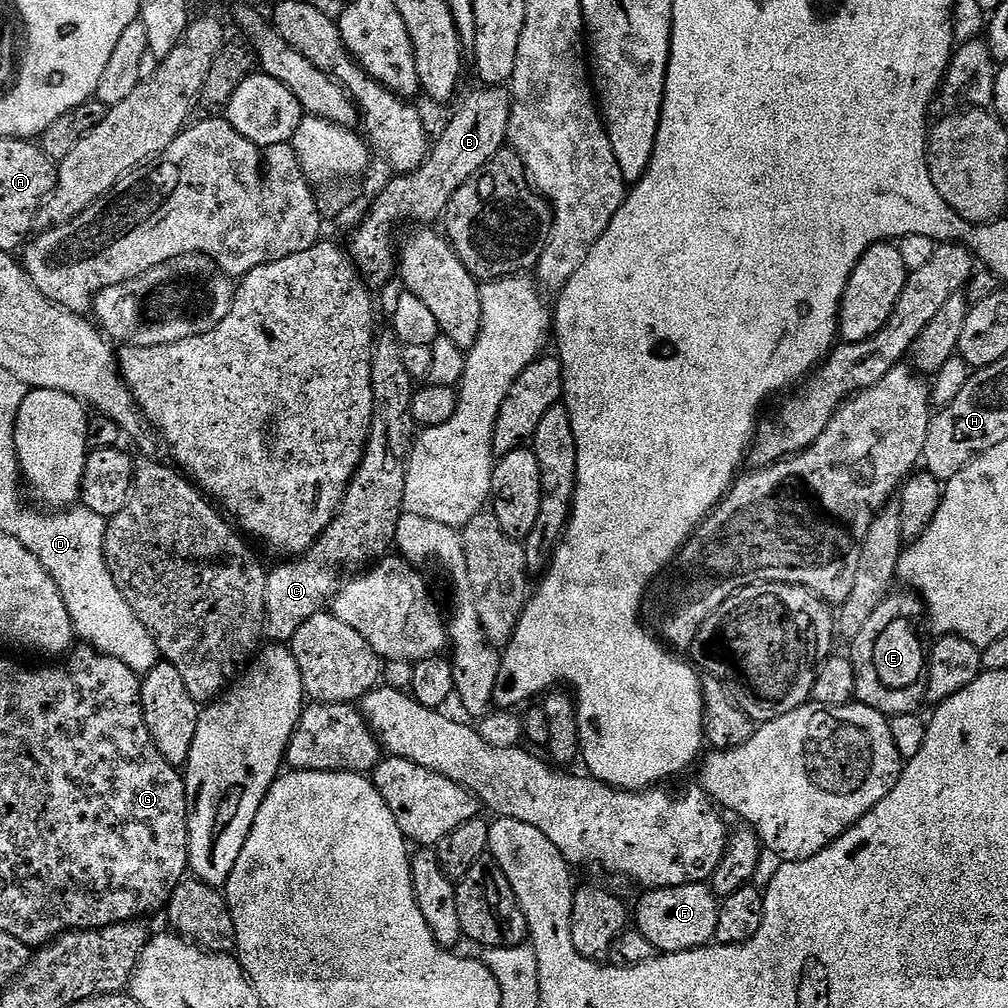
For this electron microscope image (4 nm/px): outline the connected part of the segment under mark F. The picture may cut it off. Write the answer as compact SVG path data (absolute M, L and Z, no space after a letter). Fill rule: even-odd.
M707 883L657 888L645 891L643 895L636 904L636 912L634 908L634 928L657 953L693 952L715 941L720 909L717 897L713 896Z

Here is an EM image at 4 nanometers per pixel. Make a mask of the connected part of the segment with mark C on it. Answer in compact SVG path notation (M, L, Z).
M385 330L381 336L379 333L372 350L372 393L374 410L368 445L336 517L313 548L291 562L280 562L284 564L267 573L264 636L277 645L287 645L301 626L341 591L345 581L383 561L396 543L398 522L404 512L408 454L414 443L414 381L406 374L401 345L391 330Z

